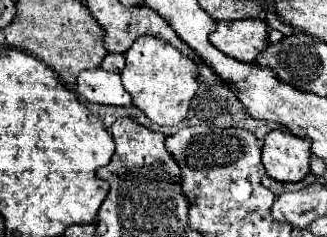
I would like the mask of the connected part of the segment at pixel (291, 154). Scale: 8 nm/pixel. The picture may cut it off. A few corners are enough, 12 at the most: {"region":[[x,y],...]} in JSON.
{"region":[[285,128],[261,148],[267,174],[299,182],[309,172],[311,144]]}

